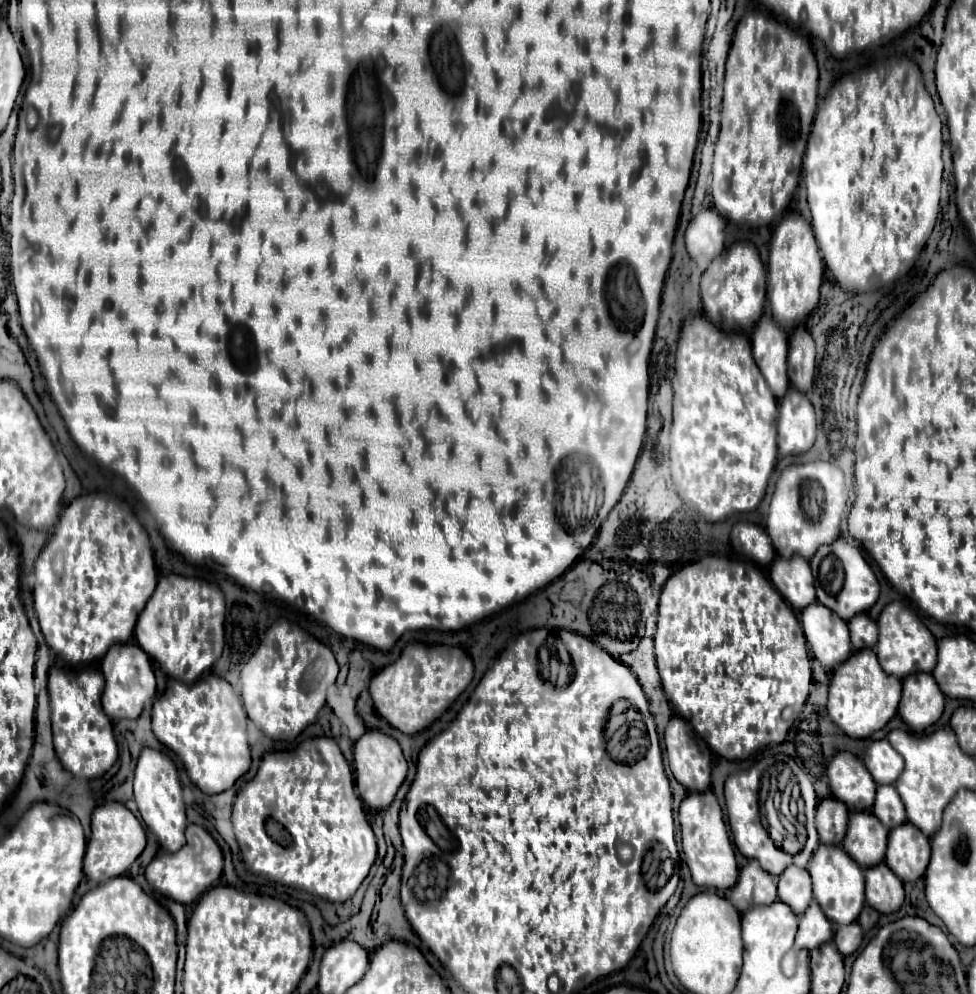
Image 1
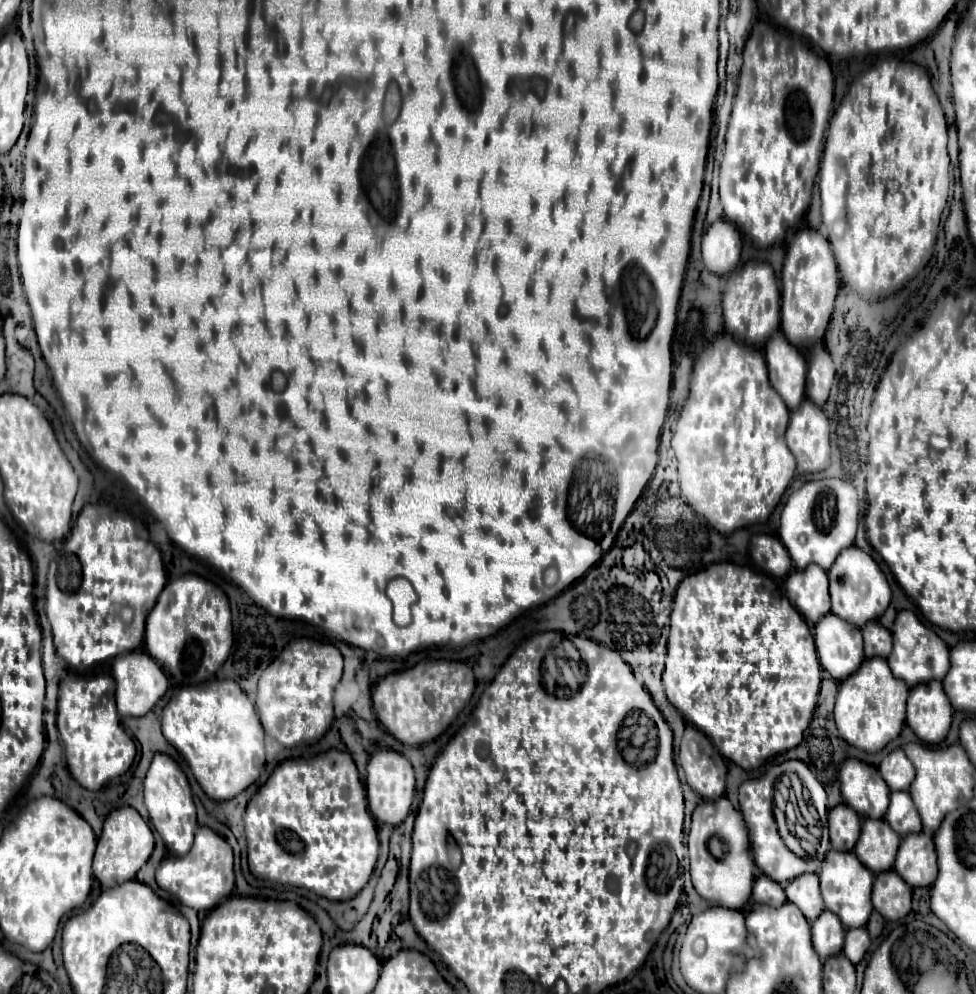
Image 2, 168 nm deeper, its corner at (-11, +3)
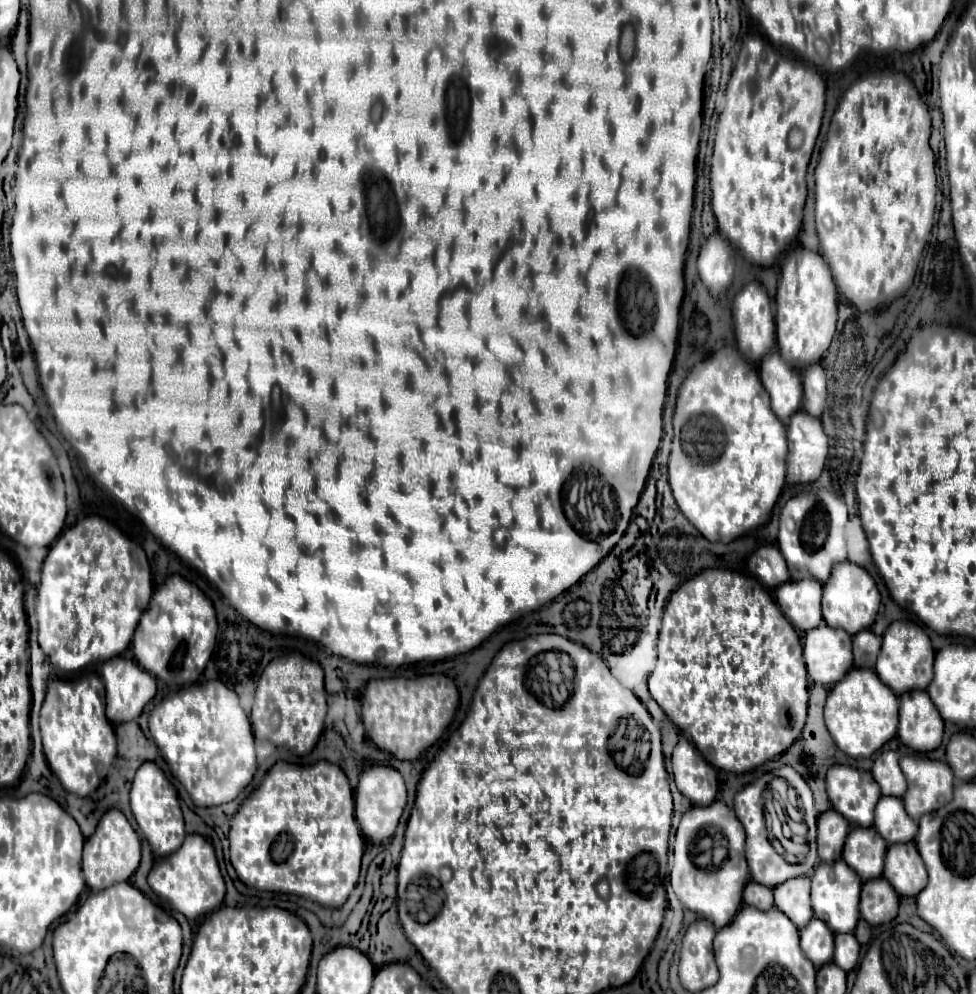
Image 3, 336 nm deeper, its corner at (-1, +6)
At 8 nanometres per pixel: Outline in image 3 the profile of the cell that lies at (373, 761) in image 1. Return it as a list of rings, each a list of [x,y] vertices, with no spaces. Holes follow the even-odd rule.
[[[372,765],[360,775],[356,787],[356,821],[362,833],[374,843],[386,843],[398,825],[398,819],[406,805],[406,785],[402,775],[394,767],[386,765]]]

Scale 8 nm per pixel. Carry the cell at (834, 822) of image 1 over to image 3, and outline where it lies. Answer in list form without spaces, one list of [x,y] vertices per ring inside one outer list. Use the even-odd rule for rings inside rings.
[[[834,809],[818,817],[818,855],[822,861],[830,863],[832,859],[840,859],[848,827],[848,821]]]

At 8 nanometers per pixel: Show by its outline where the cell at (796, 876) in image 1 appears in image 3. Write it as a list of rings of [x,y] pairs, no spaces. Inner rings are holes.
[[[796,877],[784,881],[774,889],[774,901],[780,911],[784,911],[798,929],[812,919],[812,905],[810,899],[811,879]]]

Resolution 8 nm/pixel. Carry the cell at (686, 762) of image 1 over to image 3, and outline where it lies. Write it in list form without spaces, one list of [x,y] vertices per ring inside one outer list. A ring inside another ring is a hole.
[[[680,737],[674,747],[672,773],[678,791],[688,797],[692,805],[708,805],[716,799],[716,769],[698,753],[698,749],[686,737]]]

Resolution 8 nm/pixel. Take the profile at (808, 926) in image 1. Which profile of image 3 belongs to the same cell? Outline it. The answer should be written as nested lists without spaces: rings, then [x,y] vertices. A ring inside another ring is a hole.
[[[812,917],[810,923],[804,929],[800,929],[800,947],[816,967],[822,967],[824,963],[832,961],[832,951],[834,951],[832,939],[834,933],[822,919],[816,917]]]

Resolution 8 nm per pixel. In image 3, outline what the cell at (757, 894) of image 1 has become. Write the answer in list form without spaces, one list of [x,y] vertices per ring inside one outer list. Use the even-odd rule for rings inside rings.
[[[750,881],[744,889],[744,903],[758,907],[762,911],[768,911],[774,905],[774,897],[772,897],[772,889],[766,885],[760,885],[756,881]]]

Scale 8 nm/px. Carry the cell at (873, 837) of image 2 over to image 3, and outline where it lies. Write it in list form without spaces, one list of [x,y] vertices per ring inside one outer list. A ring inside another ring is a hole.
[[[854,827],[848,833],[842,859],[860,875],[860,879],[876,879],[882,875],[888,843],[874,827]]]

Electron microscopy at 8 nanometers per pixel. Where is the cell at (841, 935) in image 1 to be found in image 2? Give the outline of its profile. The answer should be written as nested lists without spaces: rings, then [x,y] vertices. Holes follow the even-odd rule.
[[[866,928],[846,932],[846,942],[844,942],[842,952],[846,954],[846,958],[850,958],[850,962],[858,964],[866,956],[868,948],[870,948],[870,936],[868,936]]]

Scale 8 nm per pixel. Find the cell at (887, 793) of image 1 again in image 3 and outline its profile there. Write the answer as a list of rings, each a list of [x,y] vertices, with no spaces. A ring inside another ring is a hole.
[[[882,797],[876,805],[876,831],[888,839],[888,843],[908,843],[918,833],[918,823],[908,817],[900,797]]]

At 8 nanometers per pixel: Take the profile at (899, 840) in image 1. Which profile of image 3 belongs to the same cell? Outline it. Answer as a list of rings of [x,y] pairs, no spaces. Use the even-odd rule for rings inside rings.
[[[912,841],[888,847],[884,863],[884,879],[888,879],[892,887],[896,887],[896,893],[904,897],[916,897],[926,887],[928,873]]]

